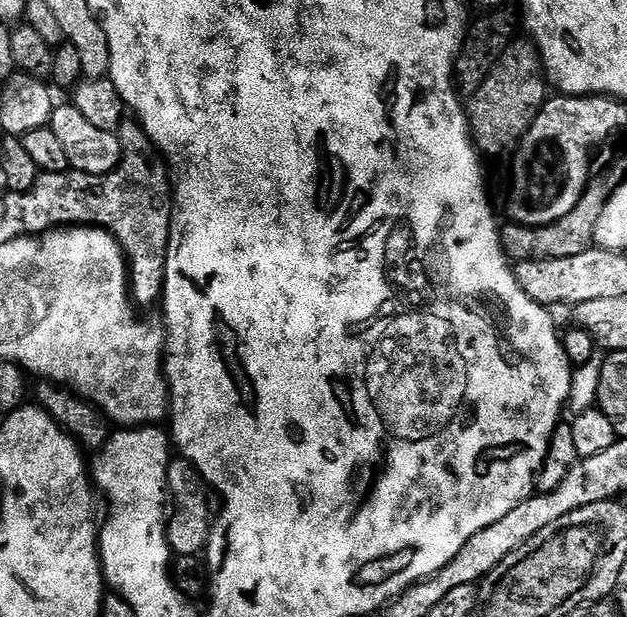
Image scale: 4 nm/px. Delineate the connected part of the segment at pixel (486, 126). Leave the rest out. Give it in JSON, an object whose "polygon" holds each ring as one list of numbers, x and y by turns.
{"polygon":[[528,42,509,44,497,58,486,82,482,82,480,89,467,101,468,131,473,145,485,157,500,156,507,148,515,149,549,96,550,88,546,83,544,66,535,47]]}

